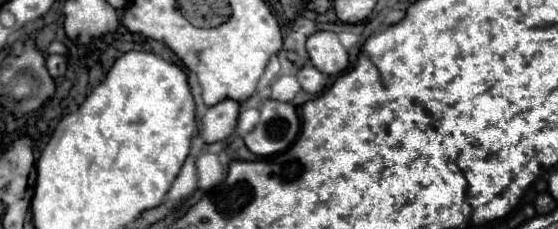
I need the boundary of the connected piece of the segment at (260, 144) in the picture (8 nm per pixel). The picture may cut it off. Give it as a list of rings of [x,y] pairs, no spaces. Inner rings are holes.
[[[267,99],[261,105],[259,123],[245,135],[245,145],[259,157],[271,157],[289,149],[299,135],[299,117],[291,103]]]

